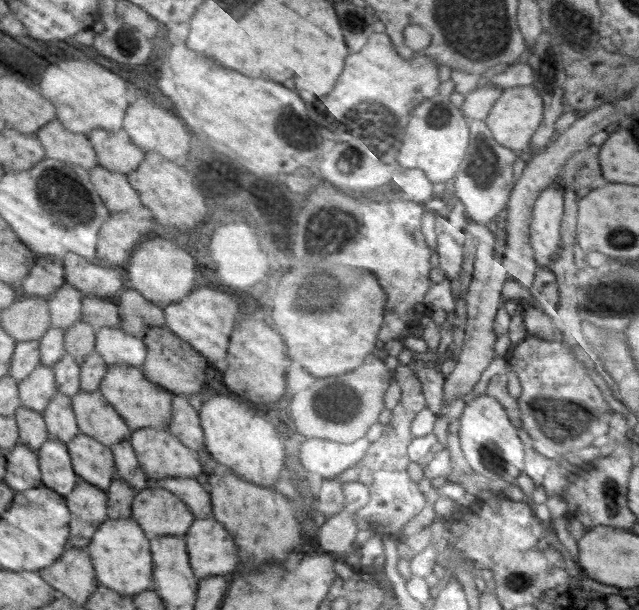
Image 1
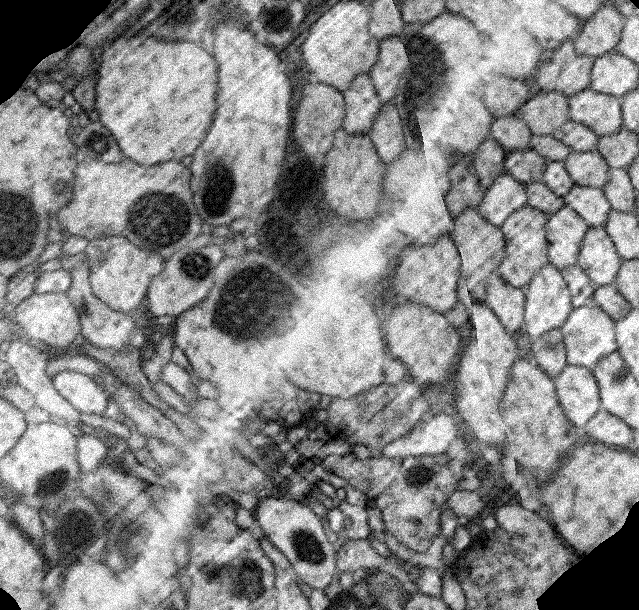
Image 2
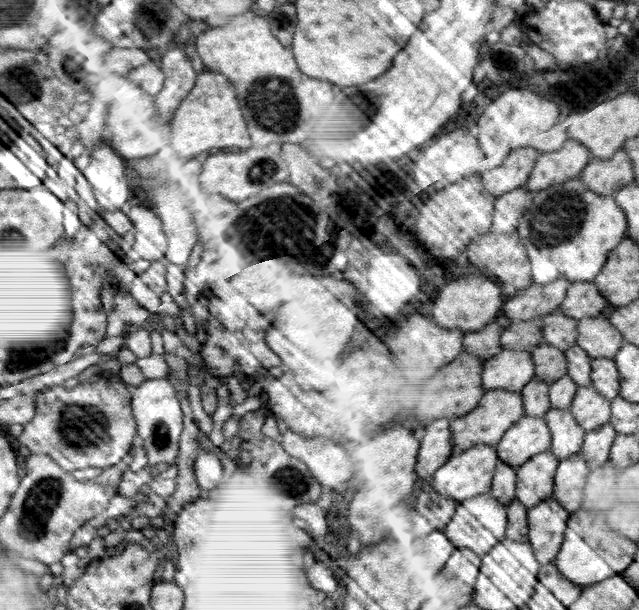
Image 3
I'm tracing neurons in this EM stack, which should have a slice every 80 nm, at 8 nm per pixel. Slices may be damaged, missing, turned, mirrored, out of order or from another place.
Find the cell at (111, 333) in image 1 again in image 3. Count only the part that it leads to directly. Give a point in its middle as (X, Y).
(512, 370)

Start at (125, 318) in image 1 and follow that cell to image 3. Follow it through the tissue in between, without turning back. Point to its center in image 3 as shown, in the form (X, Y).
(486, 344)

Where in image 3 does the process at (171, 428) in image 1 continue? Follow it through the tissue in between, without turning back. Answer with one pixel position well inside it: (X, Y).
(437, 447)

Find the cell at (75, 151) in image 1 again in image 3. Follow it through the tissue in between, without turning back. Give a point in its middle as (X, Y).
(554, 168)

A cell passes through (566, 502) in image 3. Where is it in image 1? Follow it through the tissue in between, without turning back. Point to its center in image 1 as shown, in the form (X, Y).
(53, 465)

